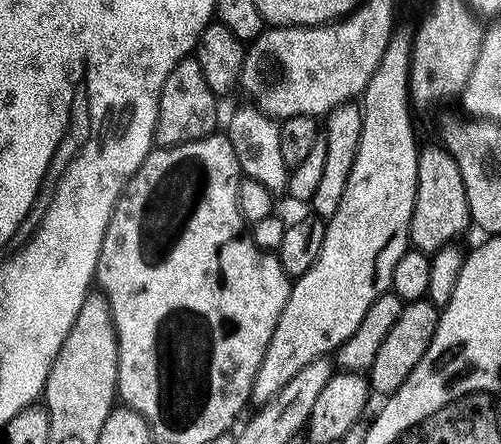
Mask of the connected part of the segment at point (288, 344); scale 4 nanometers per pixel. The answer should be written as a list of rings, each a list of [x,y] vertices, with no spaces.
[[[395,28],[379,66],[372,72],[366,89],[360,94],[362,126],[360,143],[356,147],[356,163],[352,163],[352,171],[348,174],[348,183],[344,186],[340,207],[336,207],[336,215],[325,222],[324,247],[320,247],[316,263],[312,263],[312,267],[308,267],[308,271],[304,271],[304,275],[297,277],[290,286],[288,303],[284,303],[284,311],[272,331],[268,351],[264,351],[260,371],[256,371],[256,379],[252,383],[251,406],[267,405],[296,376],[296,371],[304,371],[308,363],[333,354],[335,349],[346,342],[348,335],[360,327],[360,319],[364,319],[368,307],[372,307],[379,295],[390,289],[392,271],[396,271],[396,263],[400,263],[410,245],[420,152],[420,141],[414,138],[414,117],[410,114],[410,52],[413,49],[411,30]]]

